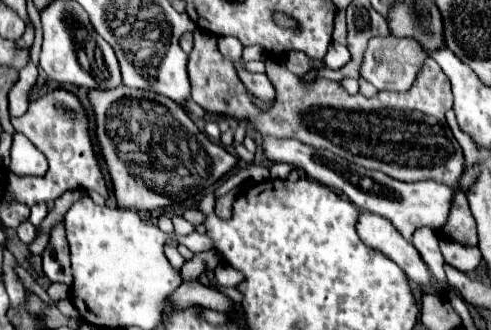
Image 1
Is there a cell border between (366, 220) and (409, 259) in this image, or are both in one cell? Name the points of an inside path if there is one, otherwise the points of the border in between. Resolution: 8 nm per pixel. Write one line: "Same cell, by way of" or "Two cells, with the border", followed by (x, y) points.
Same cell, by way of (385, 238)

